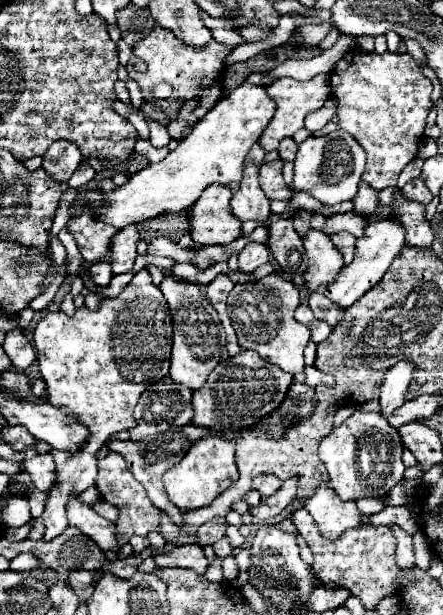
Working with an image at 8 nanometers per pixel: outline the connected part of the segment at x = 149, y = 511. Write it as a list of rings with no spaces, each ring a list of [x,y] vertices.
[[[110,453],[104,459],[98,461],[98,477],[96,477],[96,489],[100,491],[102,499],[110,505],[118,507],[120,515],[116,519],[116,541],[118,547],[124,547],[132,535],[148,535],[152,531],[160,533],[160,513],[148,499],[144,487],[132,477],[132,473],[126,467],[126,461],[118,453]]]

